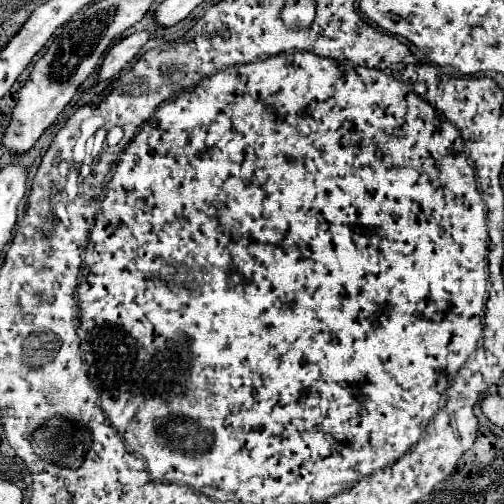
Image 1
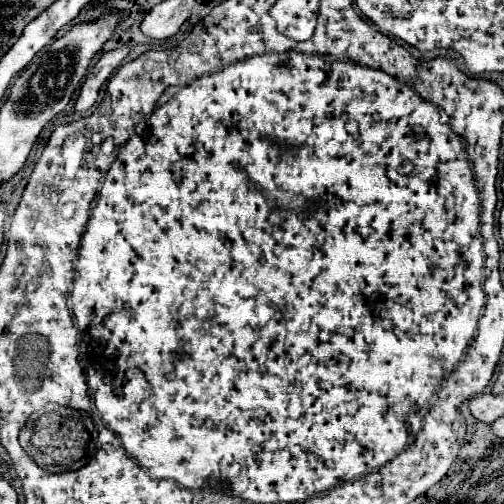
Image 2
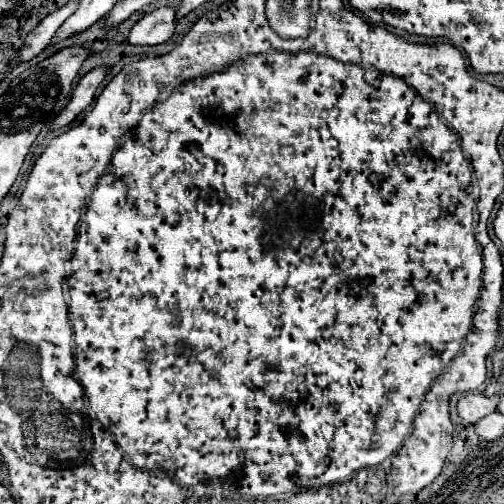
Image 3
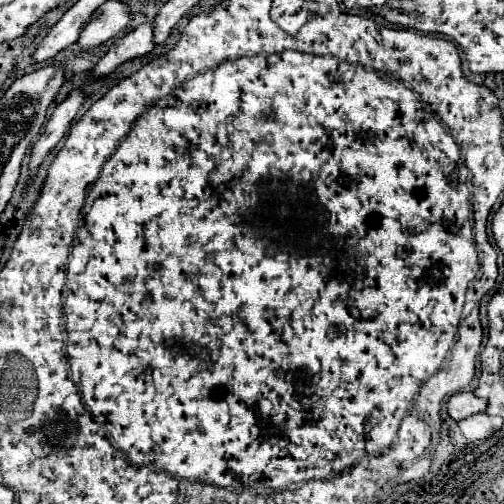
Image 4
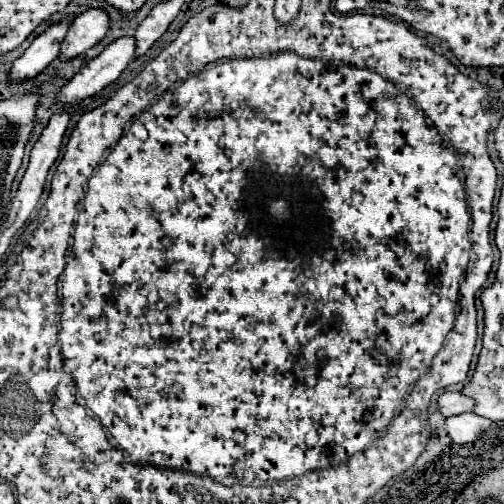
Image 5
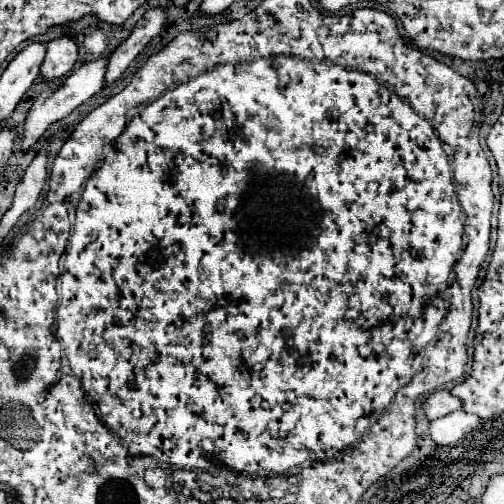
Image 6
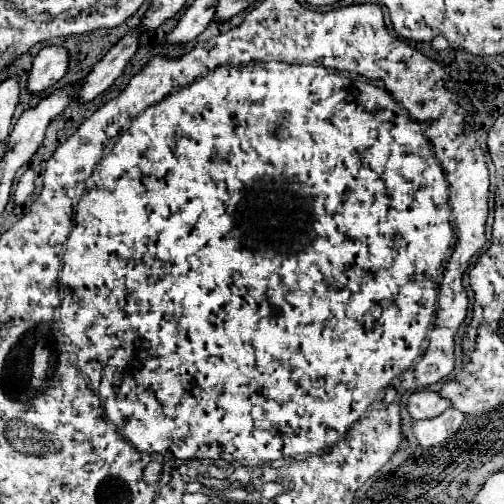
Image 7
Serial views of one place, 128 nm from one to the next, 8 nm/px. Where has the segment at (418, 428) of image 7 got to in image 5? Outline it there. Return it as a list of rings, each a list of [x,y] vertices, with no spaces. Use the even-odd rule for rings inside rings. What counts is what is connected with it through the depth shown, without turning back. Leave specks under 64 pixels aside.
[[[466,412],[462,416],[452,416],[446,420],[448,436],[458,444],[474,442],[490,426],[492,426],[490,420],[486,420],[474,412]]]

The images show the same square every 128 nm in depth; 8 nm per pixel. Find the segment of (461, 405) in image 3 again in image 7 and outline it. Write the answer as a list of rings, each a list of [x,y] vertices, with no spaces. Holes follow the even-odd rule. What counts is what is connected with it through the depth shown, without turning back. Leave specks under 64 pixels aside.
[[[420,390],[408,398],[408,410],[414,420],[436,418],[450,406],[452,404],[448,404],[448,400],[444,400],[436,390]]]

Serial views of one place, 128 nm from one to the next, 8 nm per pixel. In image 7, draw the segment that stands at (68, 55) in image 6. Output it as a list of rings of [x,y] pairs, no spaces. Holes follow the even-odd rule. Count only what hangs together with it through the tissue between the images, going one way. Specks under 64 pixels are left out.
[[[44,46],[32,62],[32,70],[28,74],[28,90],[30,92],[48,90],[66,74],[68,64],[70,54],[64,46]]]

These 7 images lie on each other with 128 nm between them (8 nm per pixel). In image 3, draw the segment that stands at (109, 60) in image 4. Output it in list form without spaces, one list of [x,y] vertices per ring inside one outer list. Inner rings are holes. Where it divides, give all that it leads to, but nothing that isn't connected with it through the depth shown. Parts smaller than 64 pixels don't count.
[[[162,6],[146,14],[130,30],[128,42],[138,44],[138,46],[154,46],[154,44],[166,42],[176,30],[176,20],[172,18],[174,18],[172,6]]]

